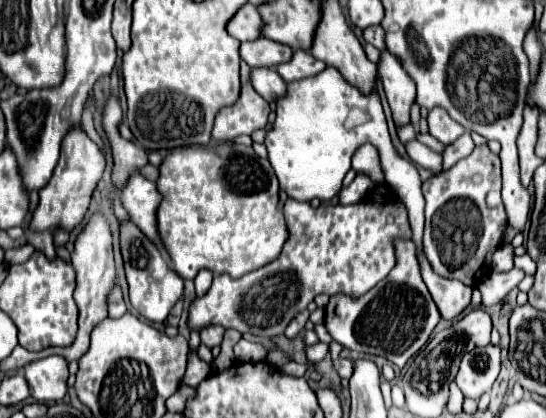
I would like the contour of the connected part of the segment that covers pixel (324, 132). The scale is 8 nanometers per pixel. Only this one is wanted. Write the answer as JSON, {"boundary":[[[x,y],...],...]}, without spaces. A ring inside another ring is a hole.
{"boundary":[[[326,67],[322,73],[314,77],[286,83],[286,87],[288,87],[288,93],[276,101],[276,121],[272,129],[268,131],[266,143],[264,143],[268,147],[268,159],[280,181],[280,189],[286,191],[288,197],[296,201],[312,201],[312,199],[330,201],[342,189],[342,179],[350,171],[350,159],[354,151],[364,143],[372,143],[378,149],[386,183],[398,193],[398,197],[402,197],[402,203],[408,209],[408,217],[410,217],[410,225],[414,233],[412,241],[416,243],[416,257],[418,257],[422,251],[422,229],[424,229],[424,195],[420,189],[422,181],[420,181],[416,165],[410,161],[404,161],[404,157],[400,157],[398,151],[394,149],[378,93],[362,95],[356,87],[344,81],[342,75],[334,67]]]}

